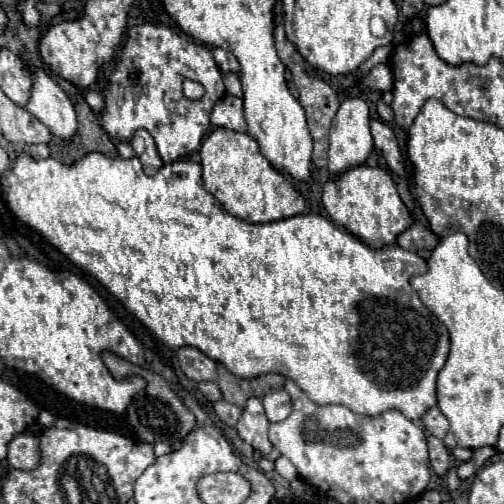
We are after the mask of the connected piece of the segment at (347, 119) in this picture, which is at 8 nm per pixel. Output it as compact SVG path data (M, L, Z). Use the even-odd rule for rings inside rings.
M348 97L342 101L332 127L330 127L330 149L328 149L328 169L334 175L340 175L352 167L362 165L368 155L372 153L374 143L372 143L372 135L370 135L370 113L368 113L368 105L358 99L358 97Z

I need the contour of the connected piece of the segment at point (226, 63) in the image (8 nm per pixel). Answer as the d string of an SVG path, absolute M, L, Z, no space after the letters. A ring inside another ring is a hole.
M216 47L216 49L212 49L212 55L214 55L214 61L218 63L218 67L220 67L222 73L230 73L230 71L236 73L240 69L236 57L230 51L224 51L224 49Z

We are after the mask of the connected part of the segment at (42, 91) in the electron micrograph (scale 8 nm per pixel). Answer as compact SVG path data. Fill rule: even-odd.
M46 71L32 73L34 87L32 97L26 105L26 111L40 119L52 135L70 141L78 129L74 105L66 97L66 93L46 75Z

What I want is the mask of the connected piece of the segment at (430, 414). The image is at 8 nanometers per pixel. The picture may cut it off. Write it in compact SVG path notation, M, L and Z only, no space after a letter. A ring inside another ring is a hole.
M438 407L428 409L428 411L424 413L424 417L422 417L422 423L424 423L426 431L428 431L430 435L438 437L438 439L442 439L442 437L446 435L446 431L448 431L448 419L440 413Z

